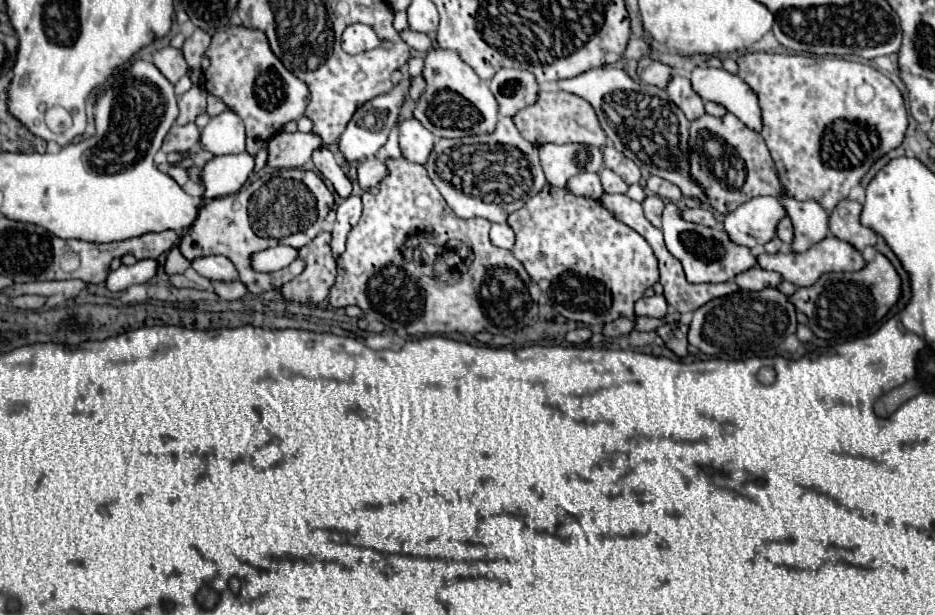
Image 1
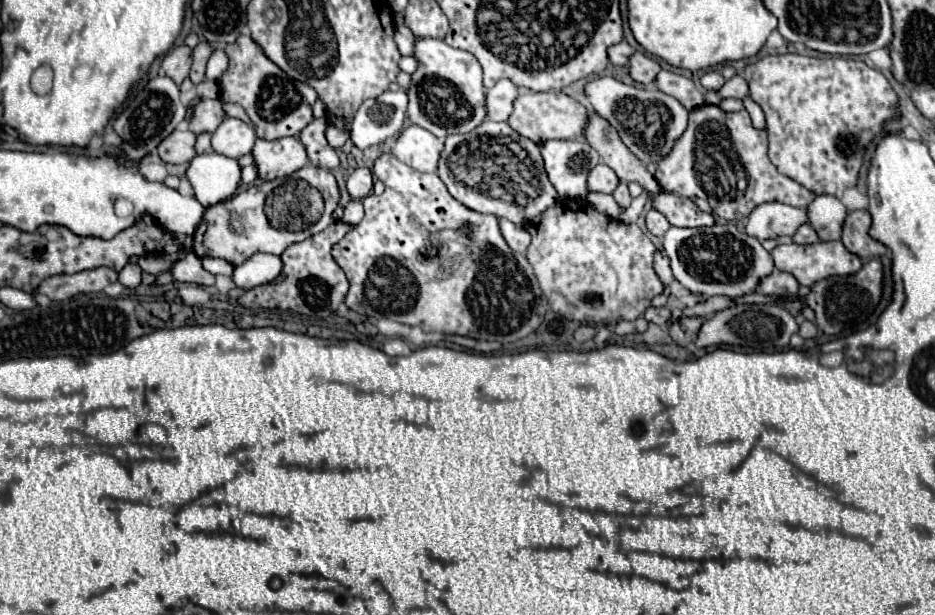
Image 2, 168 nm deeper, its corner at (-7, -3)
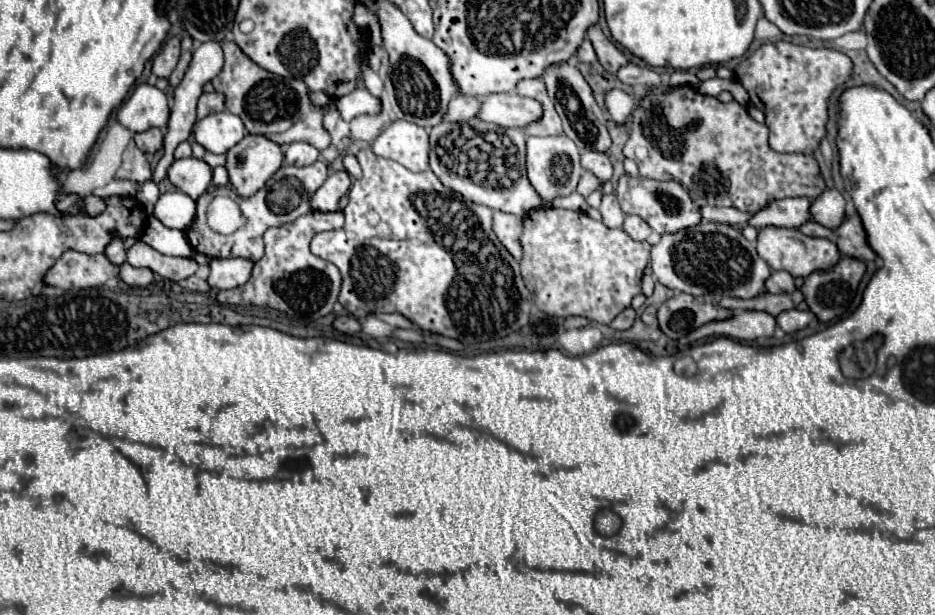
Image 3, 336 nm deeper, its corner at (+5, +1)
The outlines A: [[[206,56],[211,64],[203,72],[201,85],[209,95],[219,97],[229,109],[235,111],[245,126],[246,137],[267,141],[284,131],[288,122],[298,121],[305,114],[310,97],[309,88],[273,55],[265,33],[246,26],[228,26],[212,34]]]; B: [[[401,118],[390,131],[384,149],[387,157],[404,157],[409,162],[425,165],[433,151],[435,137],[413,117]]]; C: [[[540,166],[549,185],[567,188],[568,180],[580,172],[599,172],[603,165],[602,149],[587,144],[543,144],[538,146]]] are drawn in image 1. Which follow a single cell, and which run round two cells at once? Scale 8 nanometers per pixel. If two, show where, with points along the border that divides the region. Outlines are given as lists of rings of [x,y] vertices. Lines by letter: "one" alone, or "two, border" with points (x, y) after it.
A: one
B: two, border (398, 125), (397, 143), (402, 156)
C: one

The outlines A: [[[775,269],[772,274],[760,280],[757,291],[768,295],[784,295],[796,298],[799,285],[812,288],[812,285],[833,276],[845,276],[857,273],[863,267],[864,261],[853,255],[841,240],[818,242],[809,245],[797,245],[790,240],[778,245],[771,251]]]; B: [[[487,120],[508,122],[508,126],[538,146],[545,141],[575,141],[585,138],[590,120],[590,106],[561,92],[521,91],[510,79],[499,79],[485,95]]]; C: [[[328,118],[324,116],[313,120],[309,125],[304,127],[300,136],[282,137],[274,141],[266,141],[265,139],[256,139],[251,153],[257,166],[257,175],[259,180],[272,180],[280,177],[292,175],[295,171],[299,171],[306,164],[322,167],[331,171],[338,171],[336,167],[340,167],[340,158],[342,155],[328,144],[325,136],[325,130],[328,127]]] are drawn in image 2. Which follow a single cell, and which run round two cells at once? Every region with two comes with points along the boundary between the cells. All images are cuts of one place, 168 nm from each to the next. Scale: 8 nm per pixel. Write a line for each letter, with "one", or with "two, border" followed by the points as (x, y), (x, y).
A: two, border (775, 269), (778, 268), (789, 272), (799, 284)
B: two, border (522, 91), (515, 98), (512, 104), (512, 112), (508, 116), (507, 121)
C: two, border (299, 136), (299, 140), (305, 147), (309, 163)

